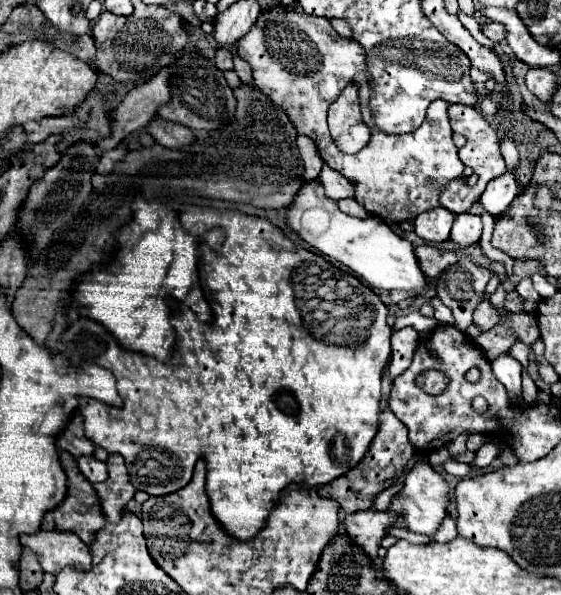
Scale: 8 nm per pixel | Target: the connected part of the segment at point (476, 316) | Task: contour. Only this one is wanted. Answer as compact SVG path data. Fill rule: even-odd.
M485 299L473 313L473 325L477 325L481 331L489 331L499 323L499 313L497 309Z

